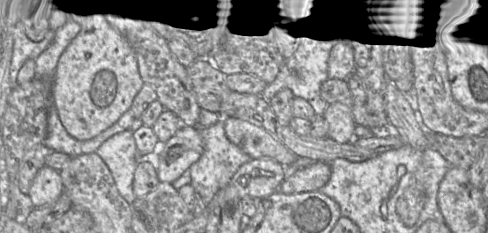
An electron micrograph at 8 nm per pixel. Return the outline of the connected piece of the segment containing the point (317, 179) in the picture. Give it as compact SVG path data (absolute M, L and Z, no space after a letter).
M315 161L312 164L297 169L286 175L278 191L284 194L316 191L323 187L331 175L331 166L324 161Z

